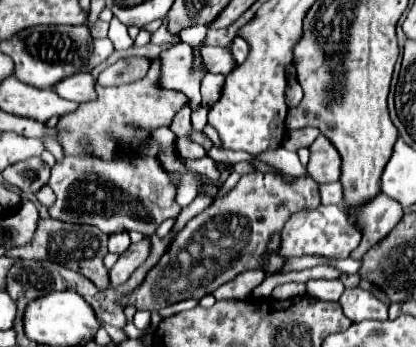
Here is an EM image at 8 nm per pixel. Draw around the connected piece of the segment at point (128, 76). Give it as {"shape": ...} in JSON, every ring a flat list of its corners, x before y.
{"shape":[[127,57,127,59,119,59,117,63,109,65,107,69,103,69,97,77,97,83,101,87,115,87,115,85,125,85,125,83,133,83,139,81,147,75,151,67,151,59,149,57]]}

